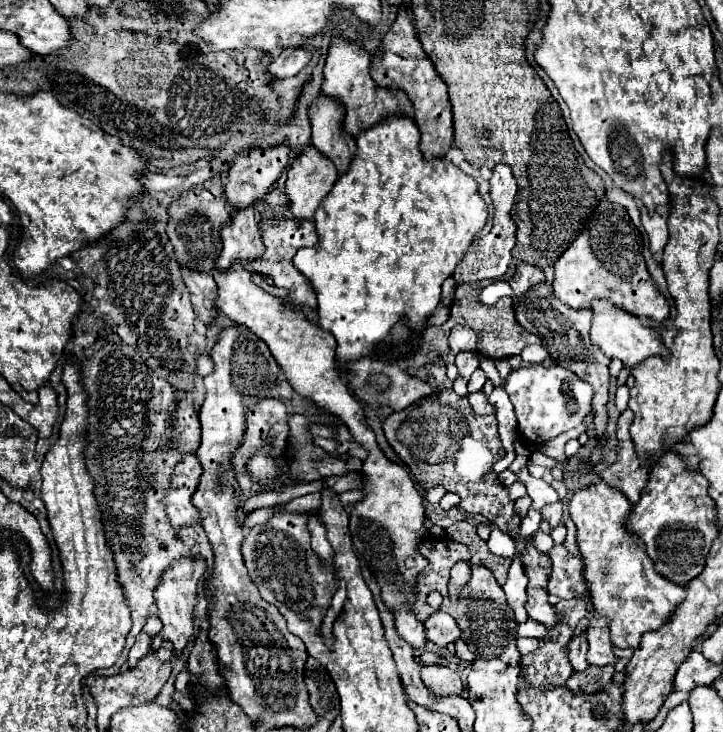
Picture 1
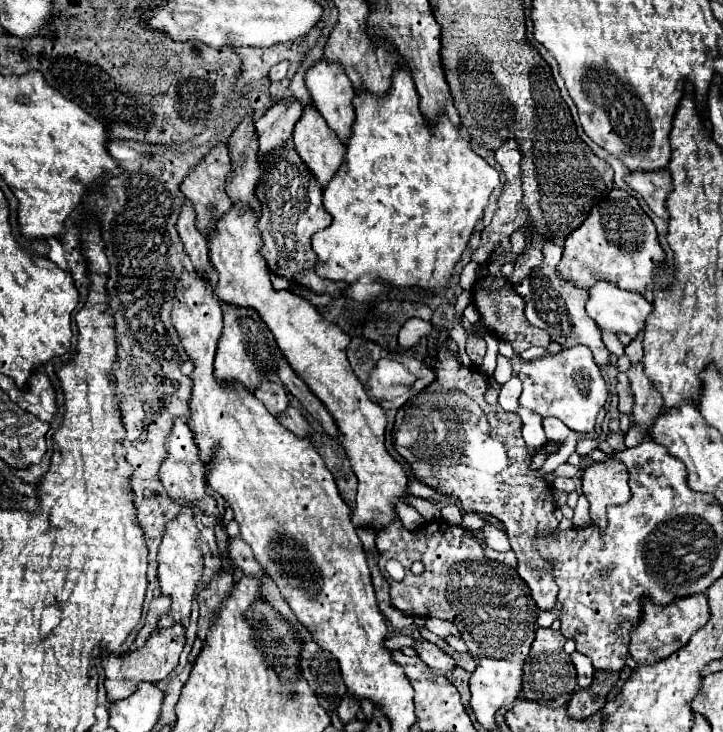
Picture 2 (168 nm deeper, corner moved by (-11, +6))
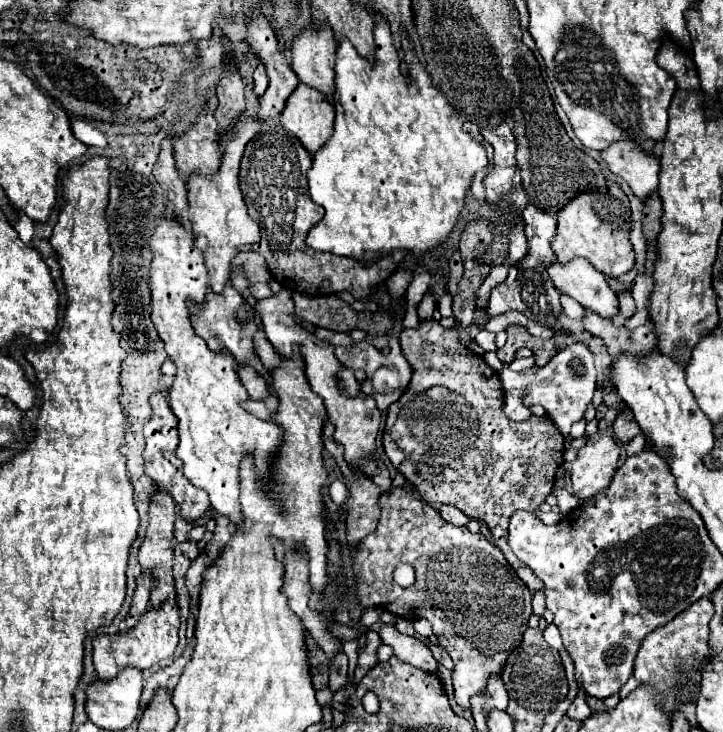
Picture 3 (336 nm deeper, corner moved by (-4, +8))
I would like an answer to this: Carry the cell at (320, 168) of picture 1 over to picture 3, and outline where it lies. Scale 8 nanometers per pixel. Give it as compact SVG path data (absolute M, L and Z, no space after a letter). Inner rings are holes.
M298 84L292 98L288 98L280 122L314 156L334 132L334 106L314 88Z

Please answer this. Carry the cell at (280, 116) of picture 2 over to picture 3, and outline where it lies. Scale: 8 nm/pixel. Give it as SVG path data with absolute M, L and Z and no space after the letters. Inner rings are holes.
M254 16L254 18L250 20L250 24L248 24L248 42L250 42L250 46L254 48L254 52L258 54L260 62L264 62L264 66L266 66L266 70L268 70L268 78L270 78L268 90L266 90L264 96L260 98L260 108L258 108L258 112L256 112L256 120L260 120L260 122L274 122L274 120L278 120L280 114L284 112L290 94L292 94L292 92L296 90L296 86L298 86L298 80L296 80L296 74L292 72L292 68L290 68L290 64L288 64L288 60L286 60L286 56L284 56L284 52L282 52L282 48L280 48L280 44L278 44L278 38L274 36L274 32L272 32L272 28L270 28L270 24L266 22L264 16Z

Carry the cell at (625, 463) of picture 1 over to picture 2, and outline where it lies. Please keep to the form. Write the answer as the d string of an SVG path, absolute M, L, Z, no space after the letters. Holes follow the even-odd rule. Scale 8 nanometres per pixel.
M643 362L633 364L627 372L627 378L631 382L631 390L635 394L635 404L633 404L633 418L635 424L641 426L643 430L649 430L651 420L656 418L663 407L663 399L649 378L643 372Z

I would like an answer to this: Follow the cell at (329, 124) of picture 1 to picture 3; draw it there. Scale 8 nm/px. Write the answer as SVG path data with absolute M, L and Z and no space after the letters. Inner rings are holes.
M310 26L292 40L292 70L302 84L320 90L328 102L332 102L334 94L336 46L336 38L328 26L320 30Z

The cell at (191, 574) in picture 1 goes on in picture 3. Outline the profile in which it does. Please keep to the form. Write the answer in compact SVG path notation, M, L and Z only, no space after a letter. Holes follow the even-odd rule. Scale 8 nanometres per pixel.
M158 492L152 496L152 508L150 508L150 524L148 524L148 532L146 538L140 546L138 552L138 560L142 566L142 572L150 572L154 576L156 588L152 590L148 608L160 608L160 604L164 604L164 600L174 598L176 596L176 582L174 582L174 520L176 520L176 502L172 500L172 496L168 492Z

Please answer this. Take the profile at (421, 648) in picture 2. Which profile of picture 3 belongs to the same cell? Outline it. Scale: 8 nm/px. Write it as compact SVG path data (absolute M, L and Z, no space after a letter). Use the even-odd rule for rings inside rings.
M382 626L380 638L384 644L394 648L394 656L400 662L412 664L412 666L420 668L422 672L436 672L438 670L438 660L432 656L430 648L422 640L418 640L414 636L400 634L394 626Z

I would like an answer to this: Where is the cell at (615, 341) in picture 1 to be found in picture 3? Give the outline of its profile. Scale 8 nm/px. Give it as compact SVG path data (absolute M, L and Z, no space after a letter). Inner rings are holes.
M570 260L568 264L552 264L548 270L552 282L562 294L580 302L586 310L610 320L620 312L618 294L608 286L602 272L596 272L588 260Z

